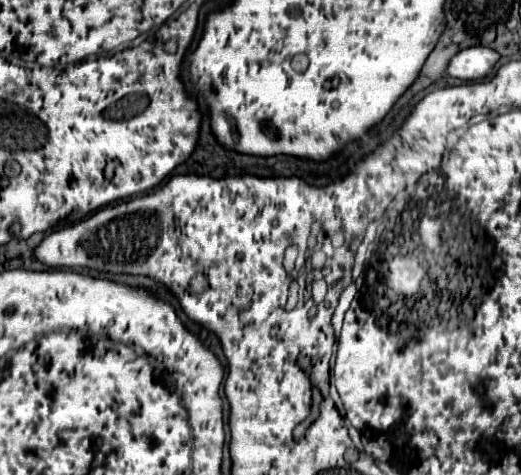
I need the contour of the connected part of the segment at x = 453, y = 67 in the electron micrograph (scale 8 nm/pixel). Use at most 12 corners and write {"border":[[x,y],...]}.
{"border":[[487,46],[455,54],[447,74],[479,80],[495,66],[499,54]]}

